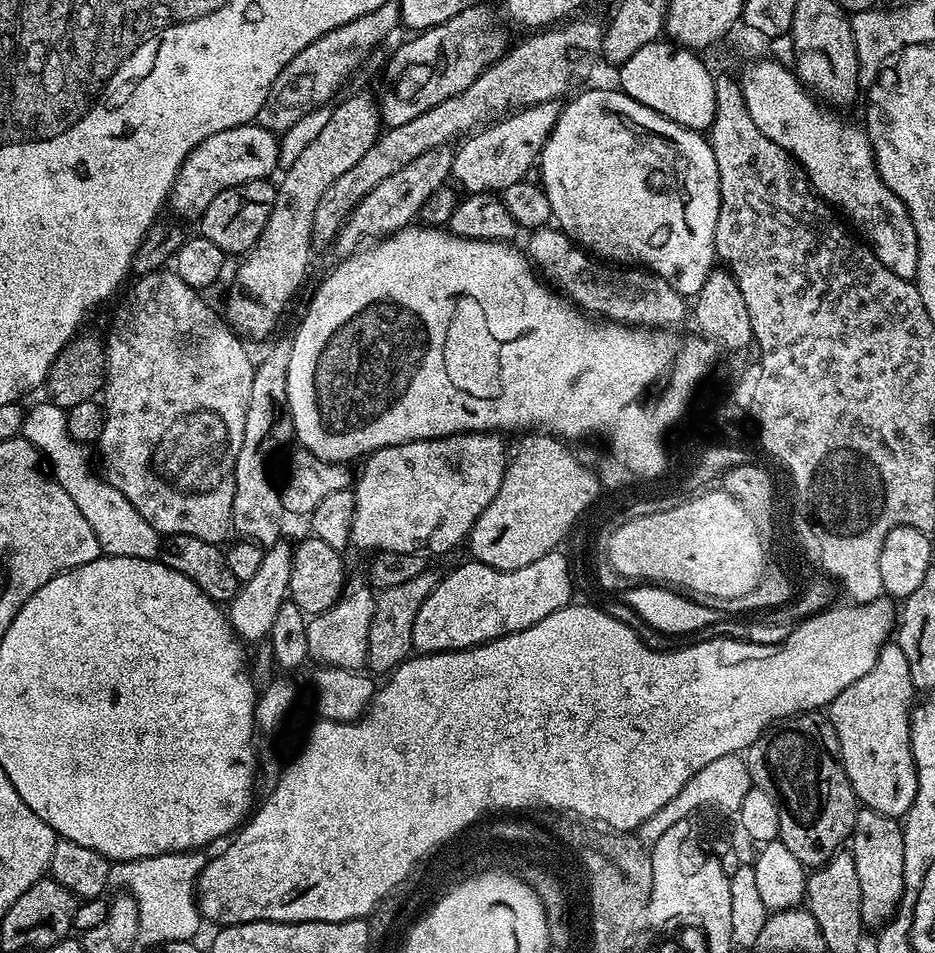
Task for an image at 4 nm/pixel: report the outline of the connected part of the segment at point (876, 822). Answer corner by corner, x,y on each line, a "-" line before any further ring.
861,807
856,813
856,821
850,837
850,851
854,858
854,871
858,874
858,890
862,890
860,903
861,925
879,929
896,913
902,898
902,834
904,833
899,819
878,814
874,810

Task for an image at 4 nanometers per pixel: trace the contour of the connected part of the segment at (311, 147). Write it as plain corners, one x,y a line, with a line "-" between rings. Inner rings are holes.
360,92
342,101
317,130
316,137
293,158
288,173
276,184
274,210
270,210
266,230
262,230
260,241
239,261
236,285
223,312
233,332
251,341
260,340
275,330
284,307
308,276
308,263
314,255
312,227
318,198
322,198
326,186
330,186
334,178
346,174
346,170
350,170
370,146
374,146
381,132
377,101

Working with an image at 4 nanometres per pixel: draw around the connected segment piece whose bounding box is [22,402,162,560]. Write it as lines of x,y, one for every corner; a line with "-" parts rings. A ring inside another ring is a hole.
53,402
36,404
24,414
23,437
42,453
43,459
52,463
51,475
60,483
62,490
74,498
74,506
82,510
82,518
90,522
90,530
100,543
100,551
105,556
118,558
142,558
155,560
161,555
162,536
134,510
134,506
103,475
92,473
92,464
88,461
89,449
77,440
70,438
70,430
66,430
67,411

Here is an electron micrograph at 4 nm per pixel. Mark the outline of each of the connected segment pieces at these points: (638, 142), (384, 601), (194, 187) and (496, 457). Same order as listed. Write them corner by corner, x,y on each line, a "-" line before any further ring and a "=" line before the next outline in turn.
615,87
612,88
588,88
585,92
578,93
569,104
565,103
560,109
558,122
552,128
548,140
544,143
544,148
540,151
538,180
546,198
550,198
552,220
561,232
567,234
572,241
591,253
593,257
604,262
611,262
616,266
639,266
641,269
660,276
666,282
670,282
670,286
674,286
674,290
678,290
680,296
695,298
702,290
702,282
706,282
708,273
713,271
714,261
717,259
716,223
720,209
720,175
718,174
718,162
714,162
714,150
701,133
684,128
678,122
642,106
642,102
630,98
=
432,570
418,574
418,578
410,578
410,582
402,582
402,586
390,586
376,596
374,618
370,618
370,634
368,635
367,667
373,673
391,673
398,665
413,655
412,635
414,634
414,618
418,618
418,610
422,610
422,602
436,588
438,576
=
258,122
234,126
230,130
222,130
218,134
210,134
188,155
187,162
180,167
179,174
172,187
170,208
177,212
181,221
199,221
201,214
210,206
217,194
222,194
230,186
238,186
242,182
263,180
271,177
276,163
280,160
280,144
277,133
262,127
=
464,432
461,436
443,436
433,440
415,440
398,446
380,448
371,453
363,461
364,469
358,472
354,480
354,495
356,498
356,509
354,510
354,522
352,523
351,543
360,548
372,548
382,552
416,552
425,544
432,552
444,552
455,544
463,545
469,532
472,531
474,522
490,502
494,502
494,494
498,494
498,486
502,486
504,470
508,467
509,453
504,452
504,444
501,437
495,432

